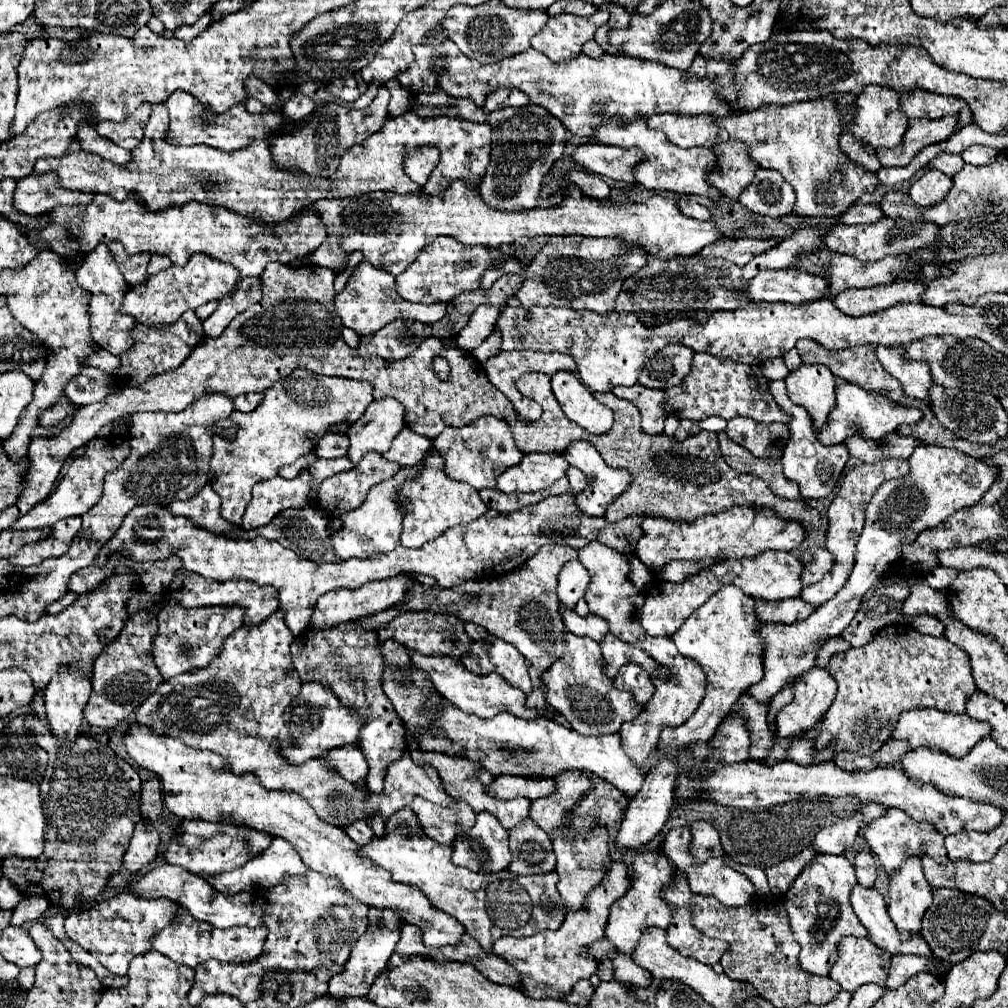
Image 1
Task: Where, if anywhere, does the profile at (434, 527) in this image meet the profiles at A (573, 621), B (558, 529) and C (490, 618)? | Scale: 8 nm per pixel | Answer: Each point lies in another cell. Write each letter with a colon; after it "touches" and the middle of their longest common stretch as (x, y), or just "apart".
A: apart
B: touches (442, 532)
C: apart

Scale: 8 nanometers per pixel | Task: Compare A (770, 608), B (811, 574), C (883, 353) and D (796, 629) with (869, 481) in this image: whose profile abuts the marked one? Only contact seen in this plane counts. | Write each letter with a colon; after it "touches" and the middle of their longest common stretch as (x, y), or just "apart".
A: touches (806, 603)
B: touches (828, 571)
C: apart
D: touches (862, 529)

